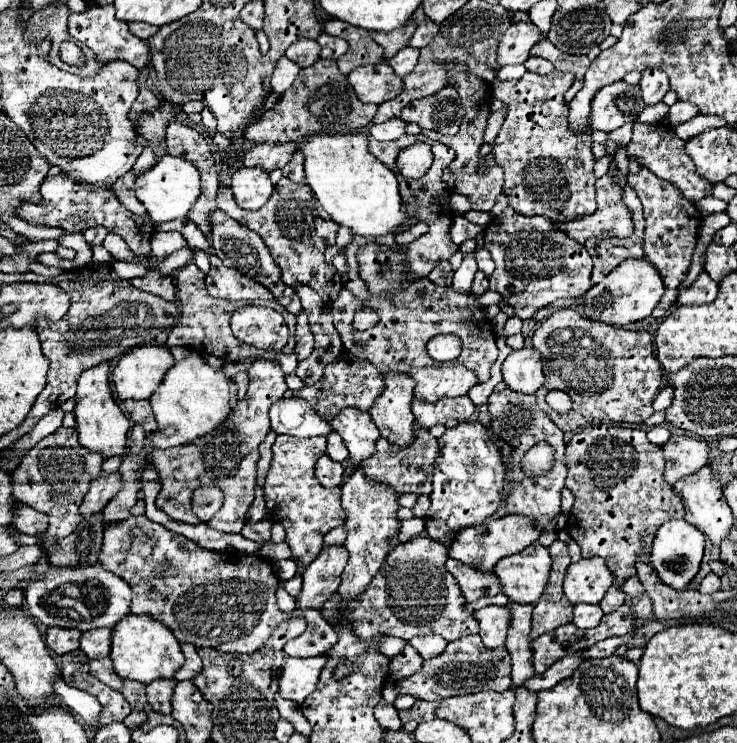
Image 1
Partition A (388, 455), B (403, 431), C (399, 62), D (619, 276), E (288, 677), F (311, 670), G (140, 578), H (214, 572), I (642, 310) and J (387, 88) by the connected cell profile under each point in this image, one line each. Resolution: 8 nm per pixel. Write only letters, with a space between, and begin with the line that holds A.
A
B
C
D I
E F
G H
J

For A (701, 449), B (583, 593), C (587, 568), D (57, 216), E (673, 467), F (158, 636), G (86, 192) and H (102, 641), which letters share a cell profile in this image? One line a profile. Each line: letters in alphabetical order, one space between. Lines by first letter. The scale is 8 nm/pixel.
A E
B C
D G
F
H

